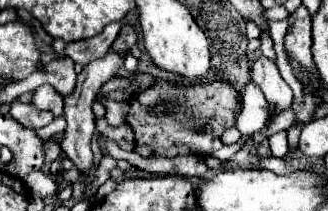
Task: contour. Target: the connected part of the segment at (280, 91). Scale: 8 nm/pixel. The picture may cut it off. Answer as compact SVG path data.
M259 57L251 67L253 81L261 87L267 101L277 105L279 109L287 109L293 103L293 91L281 77L277 65L267 57Z

